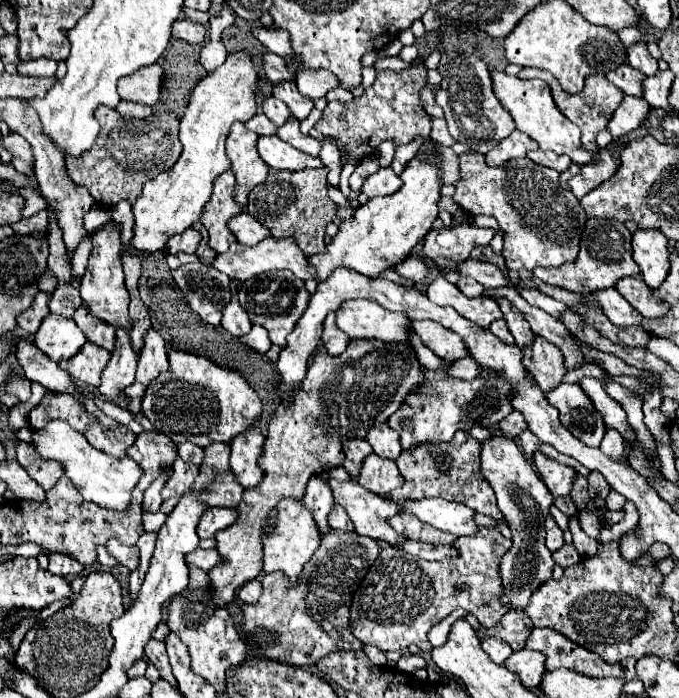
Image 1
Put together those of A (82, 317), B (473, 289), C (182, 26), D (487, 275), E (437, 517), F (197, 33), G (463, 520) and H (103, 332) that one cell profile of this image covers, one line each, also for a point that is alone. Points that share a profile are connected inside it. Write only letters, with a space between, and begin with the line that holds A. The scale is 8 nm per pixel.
A H
B
C F
D
E G

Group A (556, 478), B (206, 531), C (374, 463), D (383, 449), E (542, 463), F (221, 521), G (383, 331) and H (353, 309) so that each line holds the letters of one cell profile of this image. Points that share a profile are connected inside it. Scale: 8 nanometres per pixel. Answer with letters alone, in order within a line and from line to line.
A E
B F
C
D
G H

